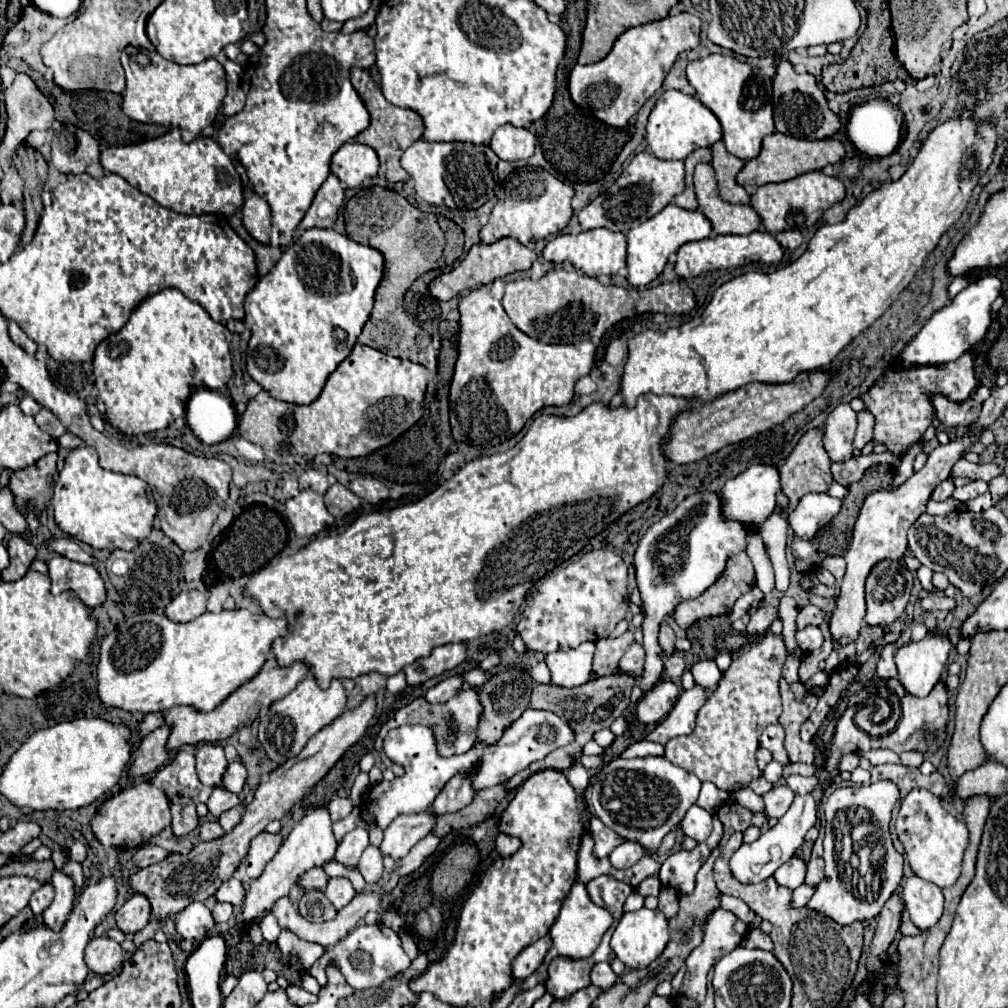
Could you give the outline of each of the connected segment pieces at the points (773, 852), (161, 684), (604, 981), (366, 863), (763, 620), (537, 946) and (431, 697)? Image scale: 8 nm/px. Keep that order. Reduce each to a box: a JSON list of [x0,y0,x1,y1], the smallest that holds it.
[[730,794,816,884],[98,608,288,714],[592,962,616,992],[358,846,384,884],[748,604,778,634],[512,936,550,978],[426,676,464,704]]

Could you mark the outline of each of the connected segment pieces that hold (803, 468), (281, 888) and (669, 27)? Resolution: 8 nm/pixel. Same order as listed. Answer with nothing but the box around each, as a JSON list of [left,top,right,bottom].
[[780,430,832,512],[236,808,336,924],[568,12,702,126]]

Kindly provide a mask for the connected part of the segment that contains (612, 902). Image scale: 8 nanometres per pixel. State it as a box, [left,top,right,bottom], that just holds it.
[586,876,632,920]

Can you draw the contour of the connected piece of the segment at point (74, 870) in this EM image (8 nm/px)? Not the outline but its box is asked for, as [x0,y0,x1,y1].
[62,862,86,896]

